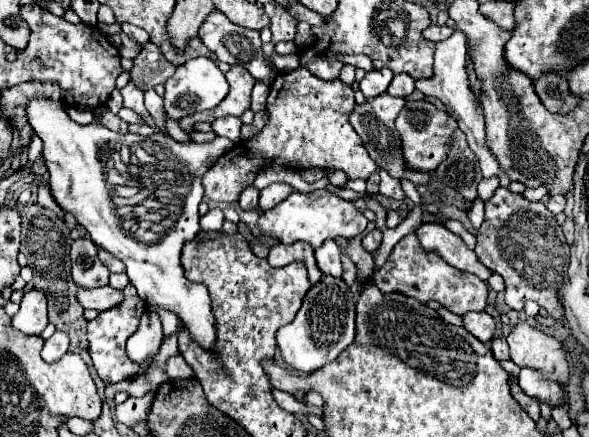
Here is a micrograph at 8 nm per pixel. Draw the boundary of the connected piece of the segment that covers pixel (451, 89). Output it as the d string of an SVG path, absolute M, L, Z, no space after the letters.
M452 19L447 21L449 27L453 27L453 35L445 41L439 41L435 45L435 65L433 65L433 77L429 79L419 79L415 83L415 87L427 95L427 97L435 97L439 99L447 113L457 119L457 125L459 129L467 135L467 141L469 141L469 147L471 151L477 155L479 159L479 165L481 165L481 171L483 171L483 179L489 179L493 175L497 175L501 179L501 187L509 187L509 179L507 175L499 169L499 163L497 159L491 155L491 151L487 149L485 145L485 123L483 123L483 113L481 109L477 109L477 103L475 103L475 95L469 87L469 81L467 81L467 73L465 73L465 67L467 67L467 51L469 51L469 43L467 43L467 35L463 31L457 31L455 23Z

